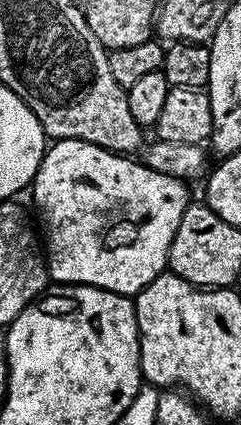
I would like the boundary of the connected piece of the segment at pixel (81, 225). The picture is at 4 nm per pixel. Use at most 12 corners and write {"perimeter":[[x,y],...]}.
{"perimeter":[[56,140],[29,192],[56,285],[163,275],[188,185]]}

